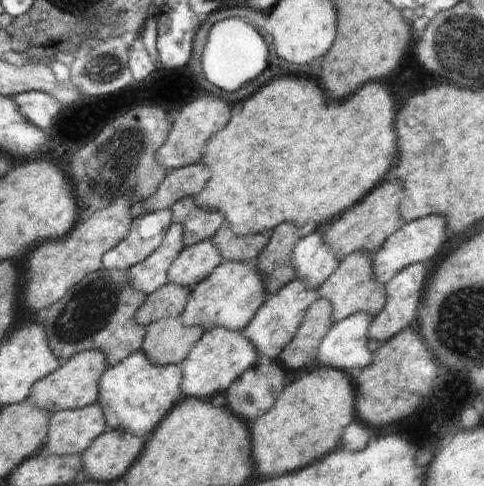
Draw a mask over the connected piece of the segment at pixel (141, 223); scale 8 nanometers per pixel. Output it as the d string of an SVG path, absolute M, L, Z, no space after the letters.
M170 209L138 215L131 222L131 232L103 257L103 268L129 269L151 256L166 240L167 230L174 222Z

